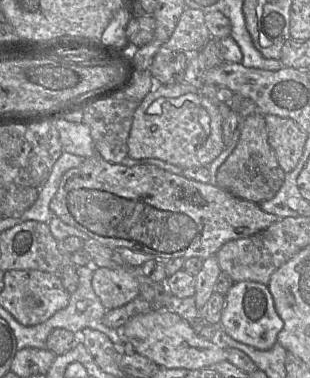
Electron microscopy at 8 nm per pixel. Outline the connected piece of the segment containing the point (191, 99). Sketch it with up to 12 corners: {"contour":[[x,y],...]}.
{"contour":[[188,83],[137,107],[128,157],[208,166],[224,148],[218,107]]}

